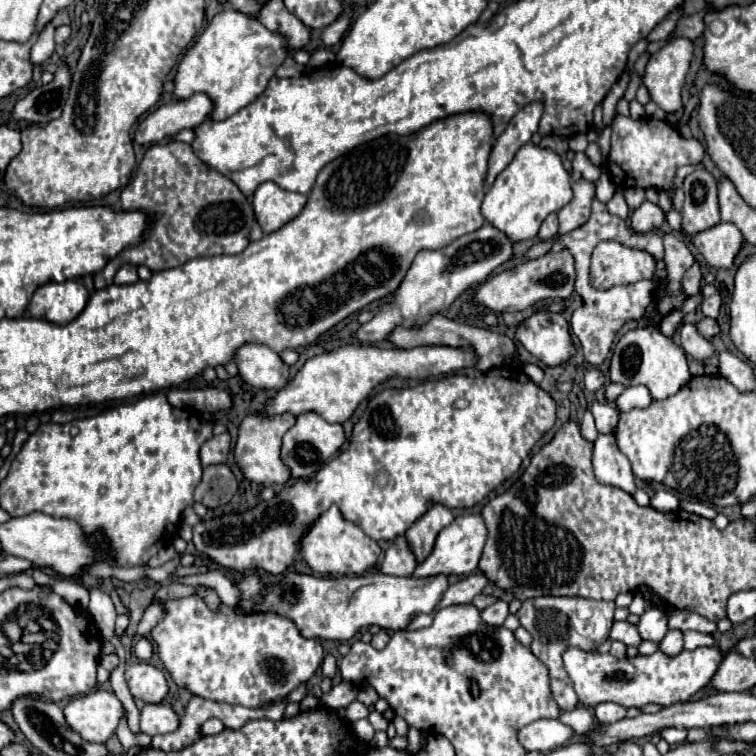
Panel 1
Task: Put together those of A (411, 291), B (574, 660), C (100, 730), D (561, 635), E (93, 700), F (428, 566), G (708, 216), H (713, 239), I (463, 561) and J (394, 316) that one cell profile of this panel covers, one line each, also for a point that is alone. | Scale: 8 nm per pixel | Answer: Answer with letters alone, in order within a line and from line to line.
A J
B
C E
D
F I
G
H

